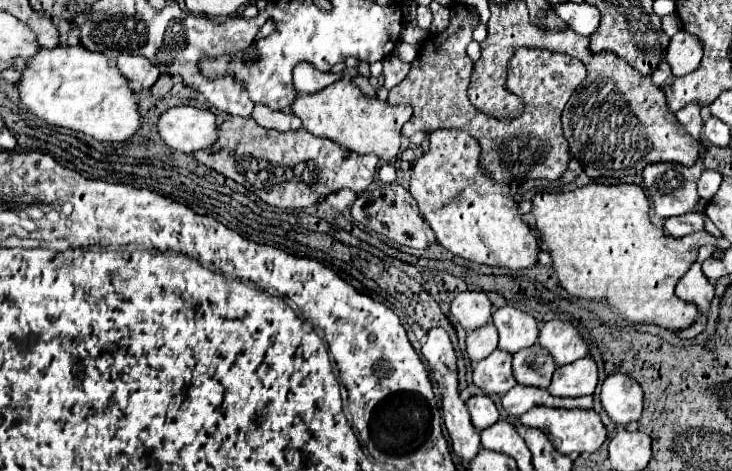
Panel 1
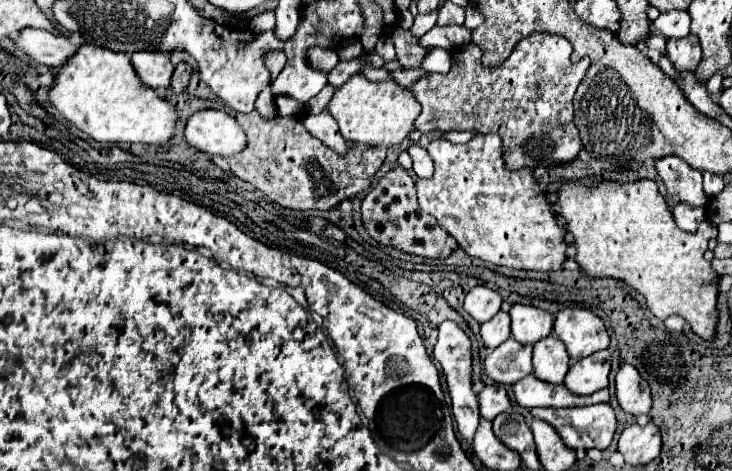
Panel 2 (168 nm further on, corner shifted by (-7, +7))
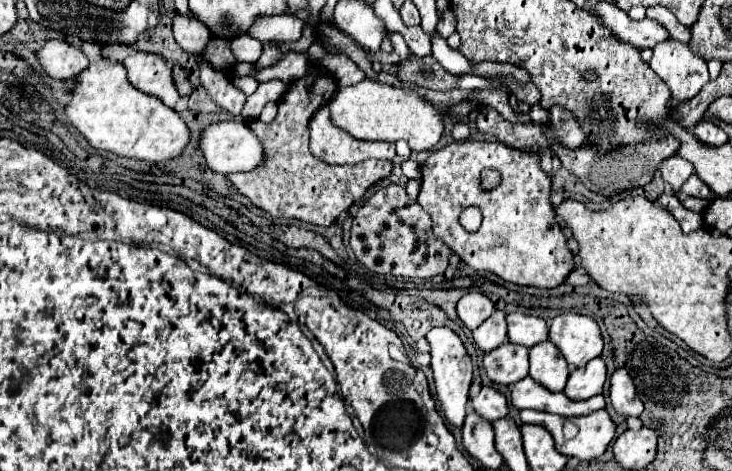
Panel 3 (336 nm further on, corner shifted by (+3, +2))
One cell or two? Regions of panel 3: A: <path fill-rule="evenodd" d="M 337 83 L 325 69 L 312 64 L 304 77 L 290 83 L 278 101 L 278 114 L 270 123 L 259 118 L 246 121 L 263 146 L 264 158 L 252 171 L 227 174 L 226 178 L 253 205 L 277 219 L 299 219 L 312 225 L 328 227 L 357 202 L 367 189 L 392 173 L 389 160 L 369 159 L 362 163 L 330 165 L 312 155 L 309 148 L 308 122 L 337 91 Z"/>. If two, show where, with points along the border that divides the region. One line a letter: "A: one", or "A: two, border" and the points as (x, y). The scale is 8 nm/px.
A: one

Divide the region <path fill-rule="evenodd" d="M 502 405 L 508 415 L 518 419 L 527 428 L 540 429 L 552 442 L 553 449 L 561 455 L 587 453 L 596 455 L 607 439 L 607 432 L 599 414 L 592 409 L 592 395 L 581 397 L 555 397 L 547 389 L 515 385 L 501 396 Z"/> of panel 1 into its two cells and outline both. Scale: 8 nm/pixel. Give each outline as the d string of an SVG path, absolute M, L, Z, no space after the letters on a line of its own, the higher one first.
M515 385L501 396L502 405L508 415L518 419L532 407L546 406L562 409L590 409L592 395L581 397L555 397L547 389L540 387Z
M546 406L532 407L518 418L518 421L527 428L540 429L544 436L552 442L553 449L561 455L571 453L587 453L596 455L607 439L607 432L599 414L594 409L562 409Z

